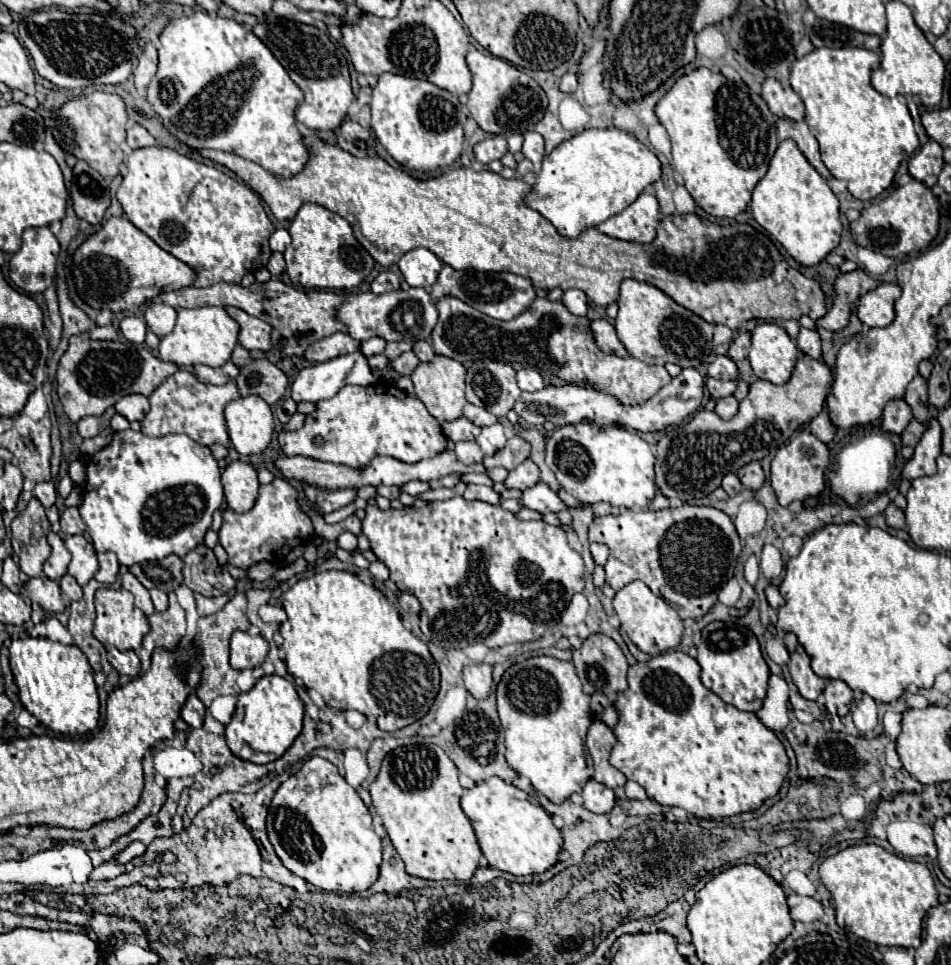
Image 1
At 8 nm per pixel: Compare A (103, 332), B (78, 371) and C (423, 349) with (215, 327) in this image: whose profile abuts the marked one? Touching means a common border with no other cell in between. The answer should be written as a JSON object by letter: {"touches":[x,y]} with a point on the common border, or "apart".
{"A":"apart","B":{"touches":[166,361]},"C":"apart"}

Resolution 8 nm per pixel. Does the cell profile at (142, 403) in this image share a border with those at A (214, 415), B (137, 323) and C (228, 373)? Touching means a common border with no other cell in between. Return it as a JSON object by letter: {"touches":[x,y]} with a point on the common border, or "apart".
{"A":{"touches":[149,409]},"B":"apart","C":"apart"}

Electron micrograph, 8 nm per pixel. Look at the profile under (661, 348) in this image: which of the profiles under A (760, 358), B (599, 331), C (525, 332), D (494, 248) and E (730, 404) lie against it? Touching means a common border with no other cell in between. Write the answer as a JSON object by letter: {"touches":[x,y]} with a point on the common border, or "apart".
{"A":"apart","B":{"touches":[620,339]},"C":{"touches":[645,361]},"D":{"touches":[666,295]},"E":"apart"}

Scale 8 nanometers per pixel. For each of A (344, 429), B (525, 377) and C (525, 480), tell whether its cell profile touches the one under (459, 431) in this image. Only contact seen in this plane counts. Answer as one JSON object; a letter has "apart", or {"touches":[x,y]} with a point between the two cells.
{"A":{"touches":[442,431]},"B":"apart","C":"apart"}

